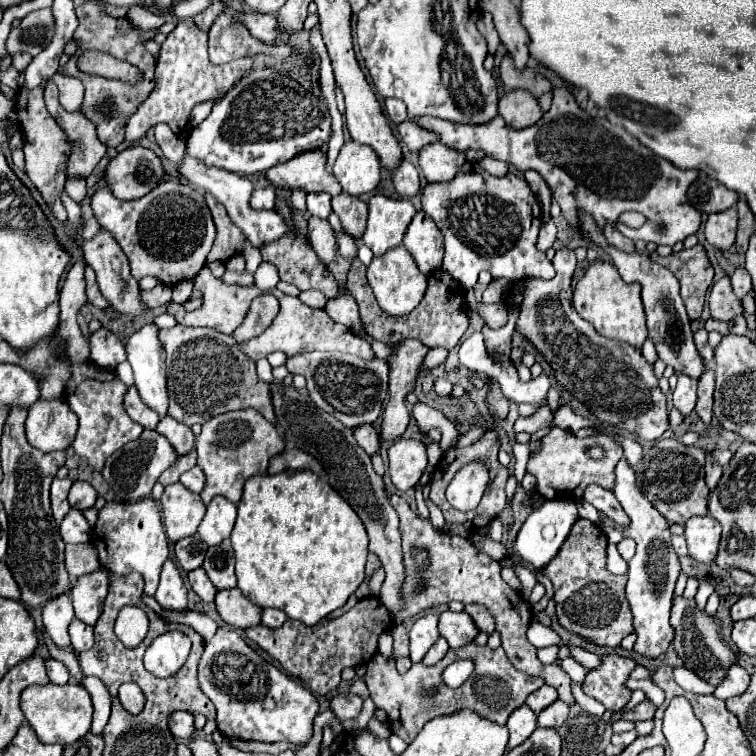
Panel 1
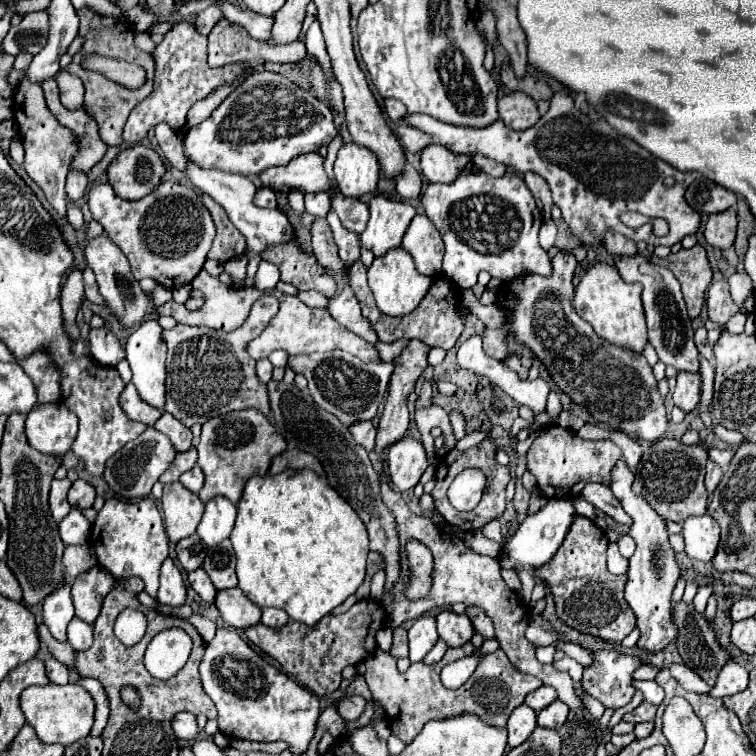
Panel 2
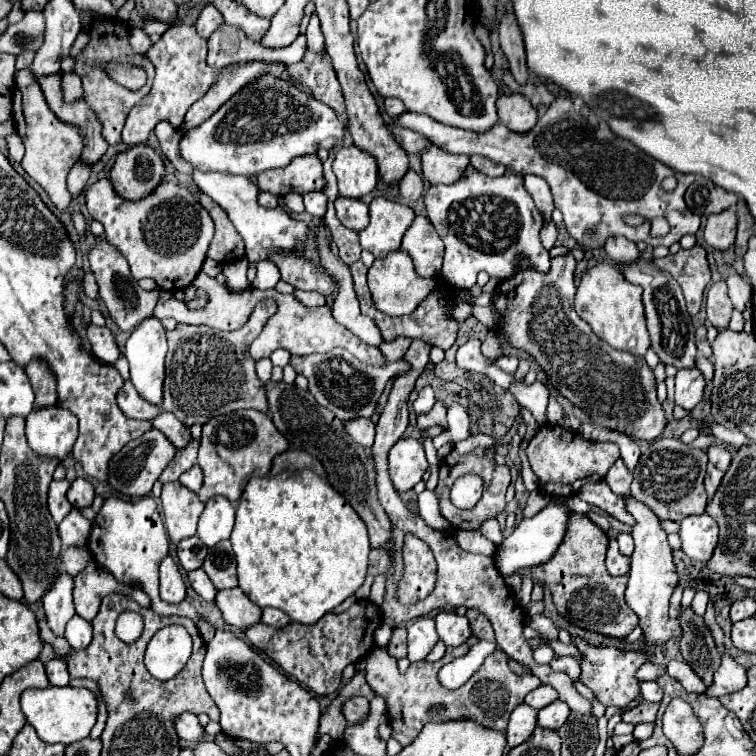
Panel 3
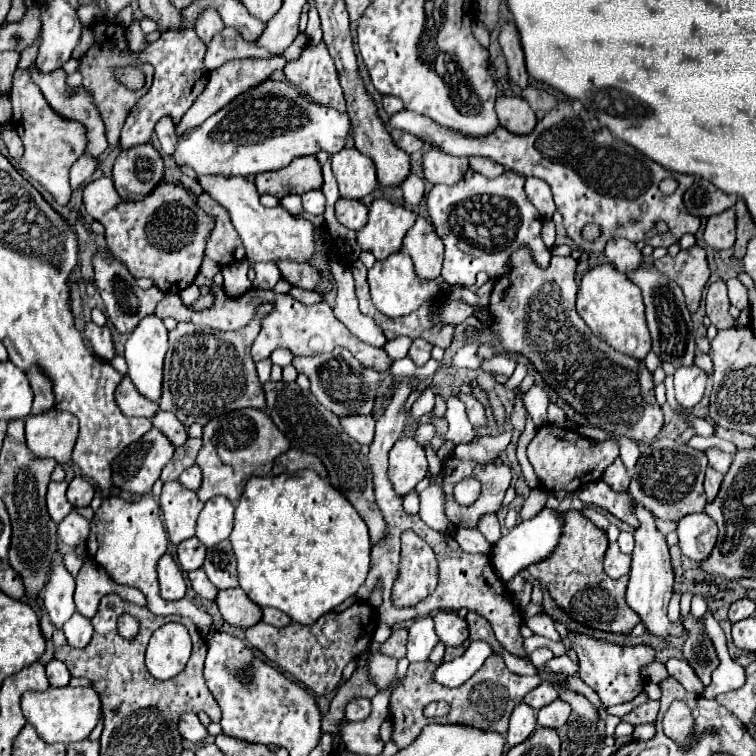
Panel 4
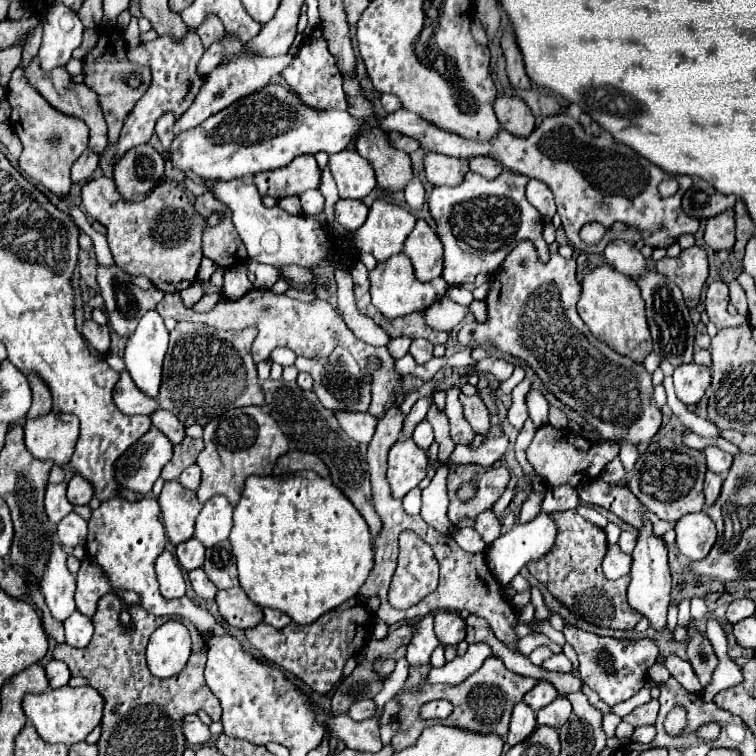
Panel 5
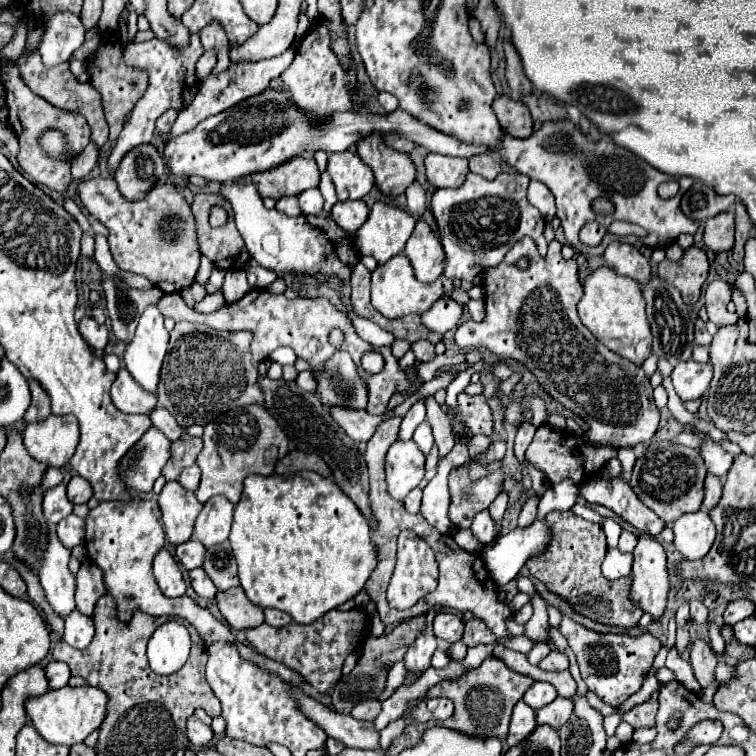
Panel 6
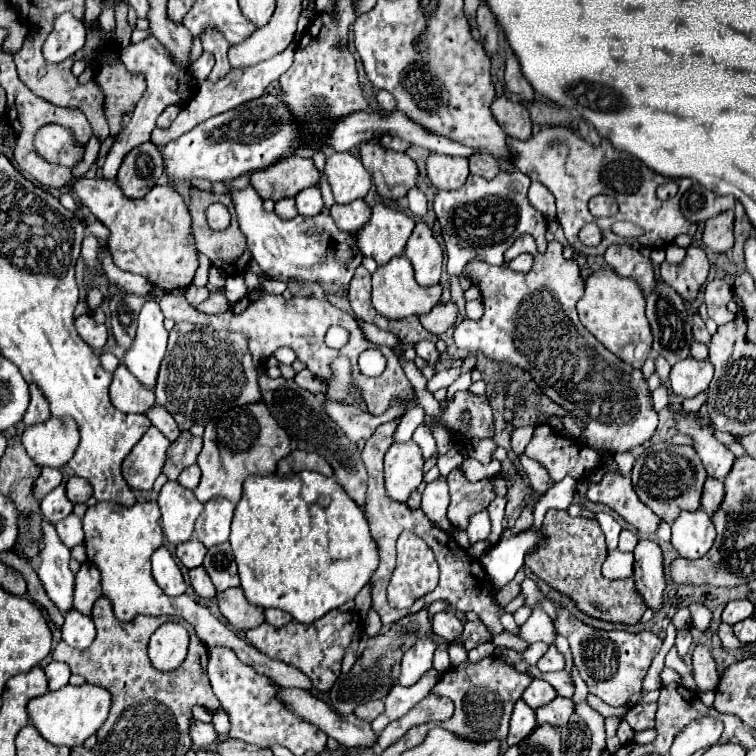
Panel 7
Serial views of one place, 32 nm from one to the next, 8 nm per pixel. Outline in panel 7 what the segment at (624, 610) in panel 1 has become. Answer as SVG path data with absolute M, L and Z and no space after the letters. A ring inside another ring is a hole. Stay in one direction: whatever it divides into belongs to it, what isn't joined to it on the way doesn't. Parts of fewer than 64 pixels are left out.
M548 510L542 526L540 546L526 554L526 566L552 588L568 594L582 612L608 622L636 624L646 610L644 598L636 590L632 578L608 580L602 576L600 568L606 556L608 550L604 544L604 534L596 520L584 516L570 518L564 510Z

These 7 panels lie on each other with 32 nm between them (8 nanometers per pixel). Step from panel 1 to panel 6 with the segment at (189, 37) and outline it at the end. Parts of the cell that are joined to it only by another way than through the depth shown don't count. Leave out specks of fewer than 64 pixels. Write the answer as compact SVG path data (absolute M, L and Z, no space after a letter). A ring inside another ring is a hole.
M190 36L190 46L182 52L176 52L174 48L170 48L168 44L164 44L162 40L156 40L156 38L146 40L142 44L128 44L124 48L124 62L128 66L142 68L142 70L148 72L148 88L146 88L142 100L134 106L128 122L124 124L124 128L122 128L114 148L112 148L112 154L108 156L110 174L116 172L120 160L124 158L126 152L130 152L138 144L146 144L146 142L152 140L154 122L162 112L166 112L168 108L182 110L192 102L192 98L198 92L198 78L194 74L194 64L196 64L196 60L200 58L202 52L204 50L202 50L202 44L200 44L198 36Z

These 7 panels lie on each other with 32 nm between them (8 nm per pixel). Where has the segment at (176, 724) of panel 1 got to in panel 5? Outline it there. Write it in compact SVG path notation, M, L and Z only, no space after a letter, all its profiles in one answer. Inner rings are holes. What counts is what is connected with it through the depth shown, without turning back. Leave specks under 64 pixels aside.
M190 714L184 718L184 736L190 744L200 746L200 744L206 744L212 734L210 734L210 728L202 724L196 714Z

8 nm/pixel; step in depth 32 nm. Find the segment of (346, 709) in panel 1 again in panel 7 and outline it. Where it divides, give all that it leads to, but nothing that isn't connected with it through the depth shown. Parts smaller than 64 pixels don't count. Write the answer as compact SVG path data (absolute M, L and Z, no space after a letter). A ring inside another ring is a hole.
M372 700L368 704L360 704L360 708L356 708L356 716L366 720L366 722L372 722L378 718L378 714L384 712L384 700Z

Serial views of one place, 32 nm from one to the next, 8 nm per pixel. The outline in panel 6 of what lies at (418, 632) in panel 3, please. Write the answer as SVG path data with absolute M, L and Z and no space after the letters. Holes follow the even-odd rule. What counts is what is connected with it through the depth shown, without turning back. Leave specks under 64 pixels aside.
M439 606L429 610L426 614L426 632L420 638L416 638L416 642L408 648L408 652L404 656L404 666L406 666L404 684L406 686L416 682L420 678L420 674L430 668L430 660L432 660L432 654L436 650L436 636L432 634L432 624L439 611L441 611Z

